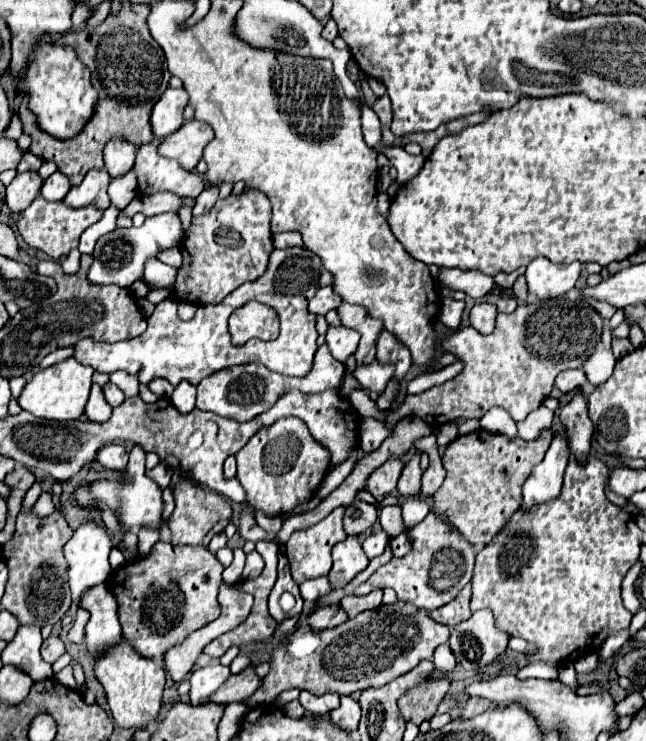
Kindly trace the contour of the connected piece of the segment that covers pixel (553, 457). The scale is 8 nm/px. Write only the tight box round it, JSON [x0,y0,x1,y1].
[521,435,569,509]

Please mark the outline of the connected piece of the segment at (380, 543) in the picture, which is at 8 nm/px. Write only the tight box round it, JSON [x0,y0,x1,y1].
[363,531,387,559]

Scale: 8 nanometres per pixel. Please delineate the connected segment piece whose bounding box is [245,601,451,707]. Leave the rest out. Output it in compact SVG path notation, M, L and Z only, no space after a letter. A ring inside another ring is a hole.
M403 601L359 613L355 619L349 619L333 629L313 633L309 627L299 627L295 633L291 633L283 643L275 647L269 675L263 677L259 689L245 703L247 707L271 703L285 689L305 689L311 691L313 695L325 695L325 693L351 695L355 691L363 691L369 687L387 685L399 675L409 673L421 659L431 659L433 651L449 641L449 633L451 629L447 625L433 621L425 609L417 609L415 605Z

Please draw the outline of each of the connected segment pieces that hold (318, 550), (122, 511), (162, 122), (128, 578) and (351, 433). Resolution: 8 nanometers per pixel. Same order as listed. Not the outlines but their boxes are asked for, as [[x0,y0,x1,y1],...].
[[286,507,345,583],[71,445,165,529],[151,87,189,139],[107,541,225,659],[267,389,359,465]]

